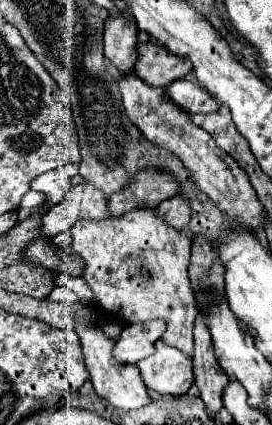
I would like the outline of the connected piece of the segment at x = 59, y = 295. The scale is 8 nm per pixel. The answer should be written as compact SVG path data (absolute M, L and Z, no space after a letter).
M55 287L55 289L49 293L47 299L57 301L57 303L75 303L75 301L79 301L79 297L77 297L71 289L65 289L65 287Z

